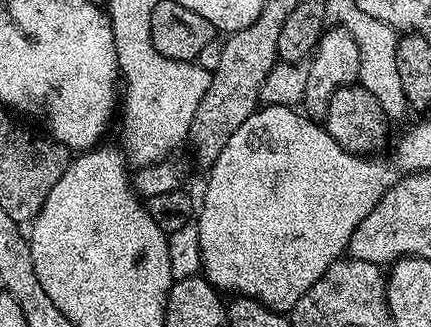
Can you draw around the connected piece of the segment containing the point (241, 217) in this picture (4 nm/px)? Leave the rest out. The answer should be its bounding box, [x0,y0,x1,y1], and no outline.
[195,104,399,311]

